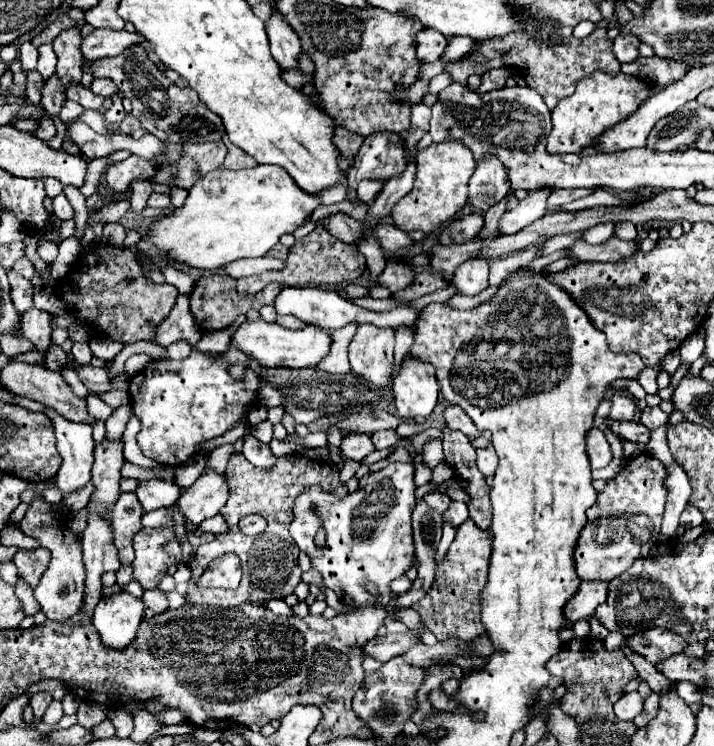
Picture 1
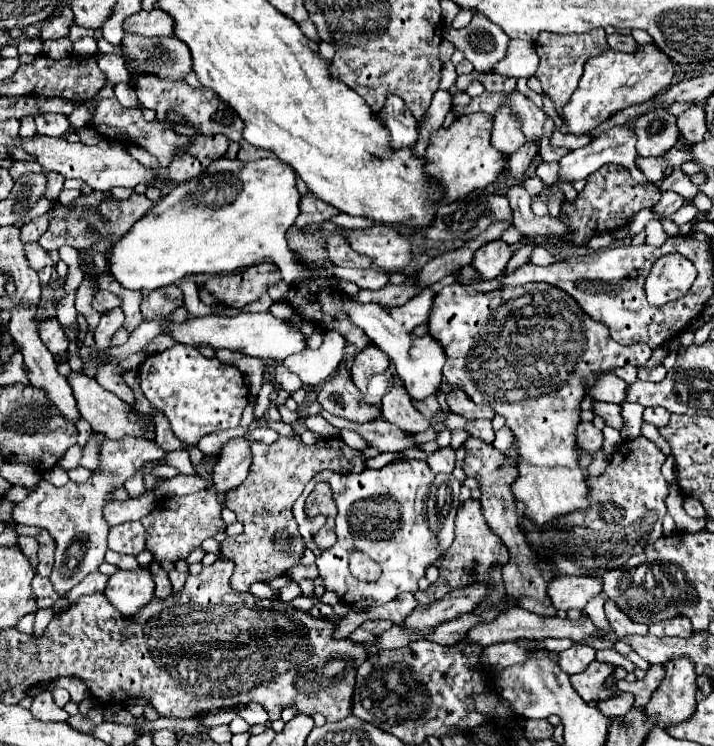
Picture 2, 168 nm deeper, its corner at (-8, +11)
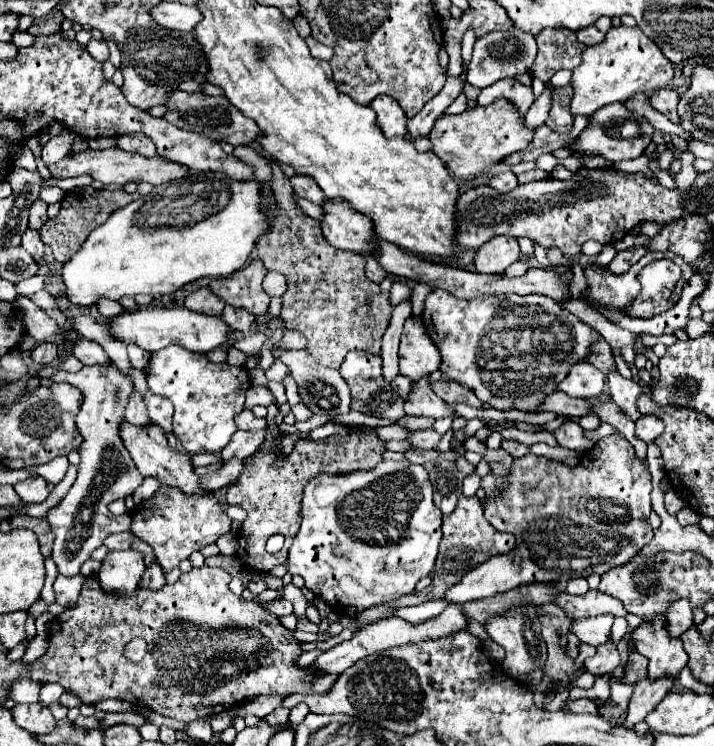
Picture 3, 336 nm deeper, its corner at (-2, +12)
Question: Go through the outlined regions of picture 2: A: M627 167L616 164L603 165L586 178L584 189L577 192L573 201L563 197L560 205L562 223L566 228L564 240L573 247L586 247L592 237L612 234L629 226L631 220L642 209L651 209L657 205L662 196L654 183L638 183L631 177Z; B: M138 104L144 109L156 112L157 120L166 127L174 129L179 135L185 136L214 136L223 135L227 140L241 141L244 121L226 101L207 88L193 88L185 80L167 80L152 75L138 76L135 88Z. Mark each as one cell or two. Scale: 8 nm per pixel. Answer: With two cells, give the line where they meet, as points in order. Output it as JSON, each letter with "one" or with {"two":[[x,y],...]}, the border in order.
{"A":"one","B":"one"}

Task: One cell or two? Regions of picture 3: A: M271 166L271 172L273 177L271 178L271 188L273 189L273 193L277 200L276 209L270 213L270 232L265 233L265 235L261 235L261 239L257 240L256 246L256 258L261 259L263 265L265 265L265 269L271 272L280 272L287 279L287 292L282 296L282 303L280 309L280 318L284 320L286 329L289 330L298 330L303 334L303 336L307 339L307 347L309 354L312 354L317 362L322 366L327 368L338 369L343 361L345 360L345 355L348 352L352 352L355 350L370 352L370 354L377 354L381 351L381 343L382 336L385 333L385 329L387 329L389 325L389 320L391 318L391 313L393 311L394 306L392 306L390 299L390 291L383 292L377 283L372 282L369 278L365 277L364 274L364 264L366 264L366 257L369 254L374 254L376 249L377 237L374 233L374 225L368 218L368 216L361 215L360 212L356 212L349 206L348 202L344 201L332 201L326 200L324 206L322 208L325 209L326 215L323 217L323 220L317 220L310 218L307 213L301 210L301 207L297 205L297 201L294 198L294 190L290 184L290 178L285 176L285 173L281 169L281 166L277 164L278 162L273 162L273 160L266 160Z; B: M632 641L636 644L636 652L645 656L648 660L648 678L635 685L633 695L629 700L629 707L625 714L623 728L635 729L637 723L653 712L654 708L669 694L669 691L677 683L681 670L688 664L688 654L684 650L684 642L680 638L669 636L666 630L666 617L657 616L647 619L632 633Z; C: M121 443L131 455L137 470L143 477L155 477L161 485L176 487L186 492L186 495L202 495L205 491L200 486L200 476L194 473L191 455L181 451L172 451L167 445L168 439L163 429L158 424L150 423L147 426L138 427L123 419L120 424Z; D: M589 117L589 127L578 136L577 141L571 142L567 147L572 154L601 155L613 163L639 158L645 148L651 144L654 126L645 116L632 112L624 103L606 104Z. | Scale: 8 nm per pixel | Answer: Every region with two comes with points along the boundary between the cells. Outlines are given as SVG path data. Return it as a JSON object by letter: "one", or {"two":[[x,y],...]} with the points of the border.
{"A":{"two":[[320,220],[322,235],[335,247],[363,253],[366,256]]},"B":{"two":[[648,678],[671,678],[676,682]]},"C":"one","D":"one"}

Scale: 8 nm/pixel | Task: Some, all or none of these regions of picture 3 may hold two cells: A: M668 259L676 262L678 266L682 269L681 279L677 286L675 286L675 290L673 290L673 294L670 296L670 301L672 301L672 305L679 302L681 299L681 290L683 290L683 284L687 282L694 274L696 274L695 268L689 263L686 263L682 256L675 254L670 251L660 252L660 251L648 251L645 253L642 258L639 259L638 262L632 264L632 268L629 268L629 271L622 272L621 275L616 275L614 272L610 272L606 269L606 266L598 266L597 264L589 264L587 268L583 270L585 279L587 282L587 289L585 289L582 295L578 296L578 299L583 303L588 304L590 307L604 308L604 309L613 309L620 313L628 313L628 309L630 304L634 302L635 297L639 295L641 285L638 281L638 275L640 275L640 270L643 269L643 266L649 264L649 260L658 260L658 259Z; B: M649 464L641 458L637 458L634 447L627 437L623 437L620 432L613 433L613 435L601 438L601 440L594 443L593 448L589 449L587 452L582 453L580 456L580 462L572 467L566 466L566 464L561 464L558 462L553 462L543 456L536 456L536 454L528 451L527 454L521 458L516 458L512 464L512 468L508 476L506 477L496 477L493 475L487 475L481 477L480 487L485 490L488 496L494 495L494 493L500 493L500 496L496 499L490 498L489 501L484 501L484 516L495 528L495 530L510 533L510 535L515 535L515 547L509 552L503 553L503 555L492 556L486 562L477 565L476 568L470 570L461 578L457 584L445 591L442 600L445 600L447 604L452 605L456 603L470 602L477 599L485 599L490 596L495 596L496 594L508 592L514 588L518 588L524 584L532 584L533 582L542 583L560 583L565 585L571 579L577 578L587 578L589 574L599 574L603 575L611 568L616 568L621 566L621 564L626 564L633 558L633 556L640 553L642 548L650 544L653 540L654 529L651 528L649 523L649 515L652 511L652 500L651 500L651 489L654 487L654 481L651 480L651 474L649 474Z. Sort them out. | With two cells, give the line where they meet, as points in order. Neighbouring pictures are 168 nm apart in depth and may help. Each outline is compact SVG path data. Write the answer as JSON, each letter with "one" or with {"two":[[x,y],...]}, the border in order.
{"A":"one","B":"one"}

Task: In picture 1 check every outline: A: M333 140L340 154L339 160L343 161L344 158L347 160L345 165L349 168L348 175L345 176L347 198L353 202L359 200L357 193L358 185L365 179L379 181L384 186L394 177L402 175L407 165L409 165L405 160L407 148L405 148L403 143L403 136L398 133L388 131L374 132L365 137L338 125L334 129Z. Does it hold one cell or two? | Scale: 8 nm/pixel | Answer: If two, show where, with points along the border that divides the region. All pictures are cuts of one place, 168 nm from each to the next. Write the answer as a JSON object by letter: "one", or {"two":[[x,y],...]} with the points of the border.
{"A":{"two":[[365,137],[354,156],[354,161],[348,167]]}}

